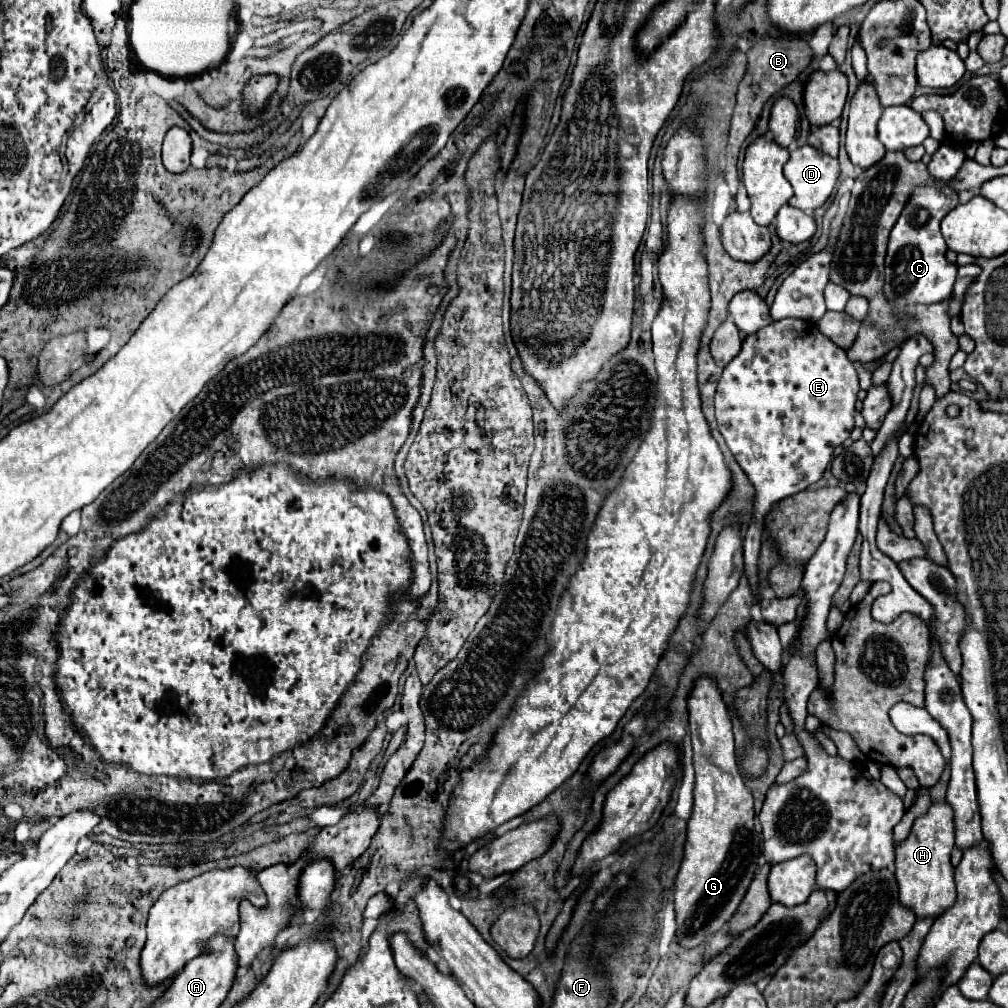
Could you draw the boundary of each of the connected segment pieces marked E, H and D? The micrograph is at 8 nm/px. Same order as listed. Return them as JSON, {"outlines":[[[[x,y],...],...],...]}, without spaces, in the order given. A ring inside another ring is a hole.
{"outlines":[[[[785,318],[761,328],[755,334],[749,334],[743,340],[743,348],[737,358],[733,358],[725,366],[715,394],[715,416],[719,432],[757,490],[753,522],[747,528],[743,544],[745,576],[753,594],[759,592],[759,550],[763,536],[763,516],[771,510],[775,502],[807,490],[823,476],[827,464],[833,458],[833,450],[841,446],[855,428],[853,416],[857,392],[859,380],[853,362],[847,358],[847,352],[833,344],[827,336],[823,336],[817,324],[811,324],[807,320]]],[[[933,800],[923,816],[913,822],[909,836],[895,844],[895,876],[899,880],[899,900],[919,918],[939,916],[955,902],[953,866],[949,862],[955,846],[955,822],[945,800]]],[[[809,144],[791,150],[791,156],[789,156],[787,164],[785,164],[785,178],[791,182],[791,186],[795,190],[795,196],[789,200],[789,204],[793,208],[799,208],[799,210],[811,214],[813,210],[823,206],[825,200],[831,196],[839,174],[841,174],[841,168],[839,168],[837,158],[831,158],[831,156],[815,150]]]]}

